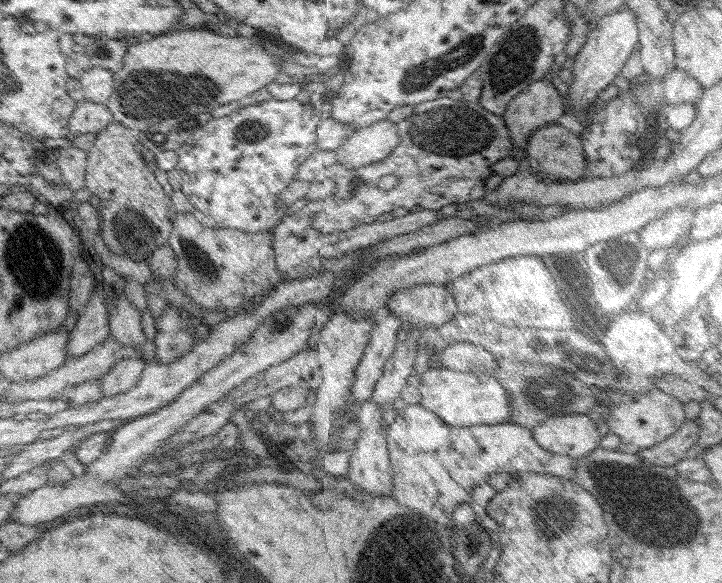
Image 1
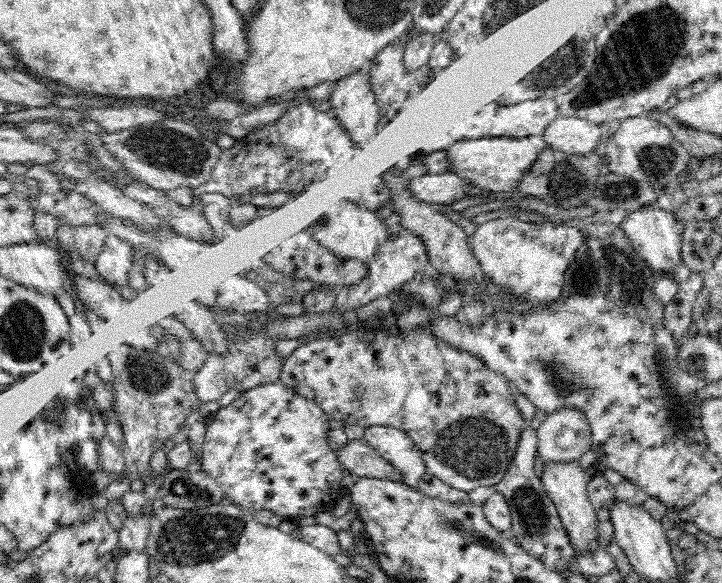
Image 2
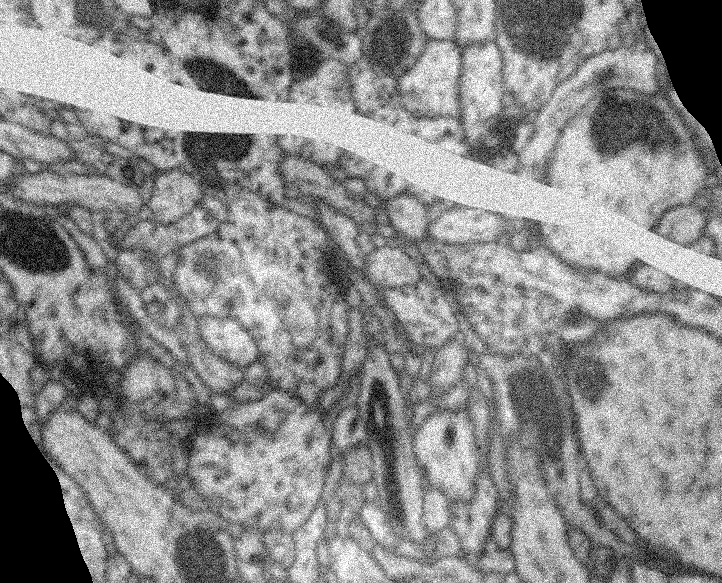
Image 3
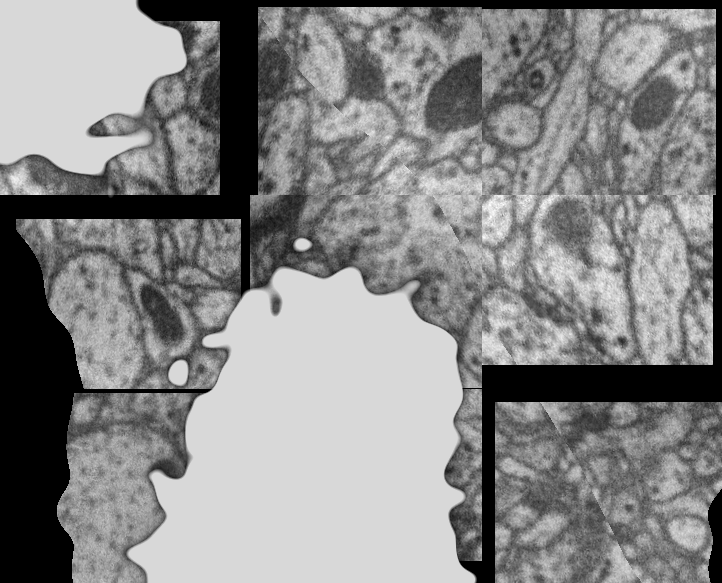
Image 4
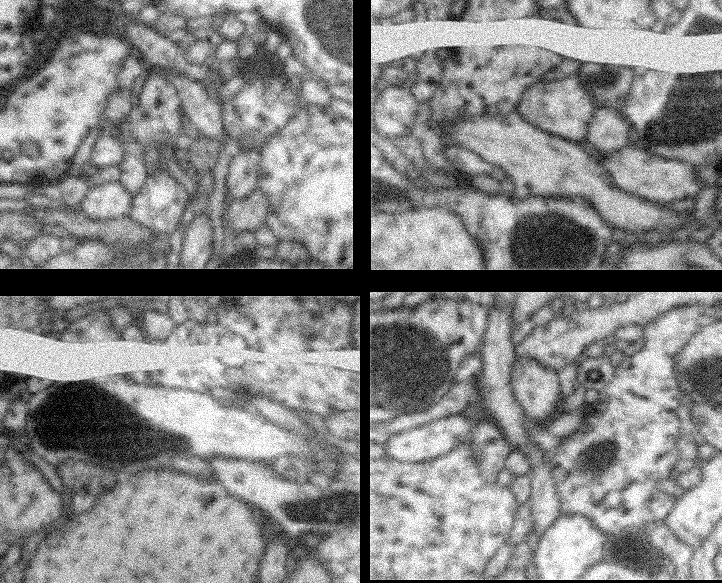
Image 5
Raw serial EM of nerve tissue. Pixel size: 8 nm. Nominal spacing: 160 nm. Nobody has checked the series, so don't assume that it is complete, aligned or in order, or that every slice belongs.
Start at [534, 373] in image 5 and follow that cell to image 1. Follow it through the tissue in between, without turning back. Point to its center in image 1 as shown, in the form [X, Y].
[557, 154]

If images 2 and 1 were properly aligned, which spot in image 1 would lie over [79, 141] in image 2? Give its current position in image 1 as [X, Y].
[99, 460]

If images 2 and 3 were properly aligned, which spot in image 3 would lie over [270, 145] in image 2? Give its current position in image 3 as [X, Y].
[506, 299]

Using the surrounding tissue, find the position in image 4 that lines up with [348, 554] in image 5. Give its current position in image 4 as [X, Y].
[117, 352]

